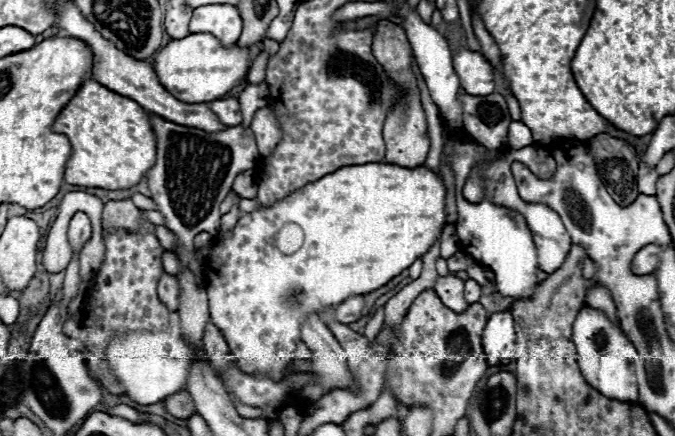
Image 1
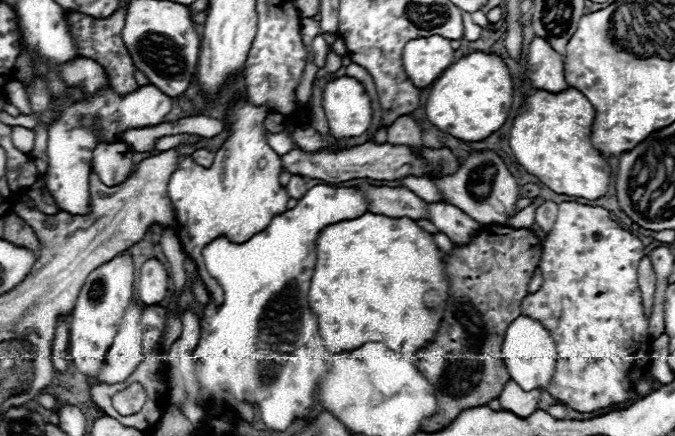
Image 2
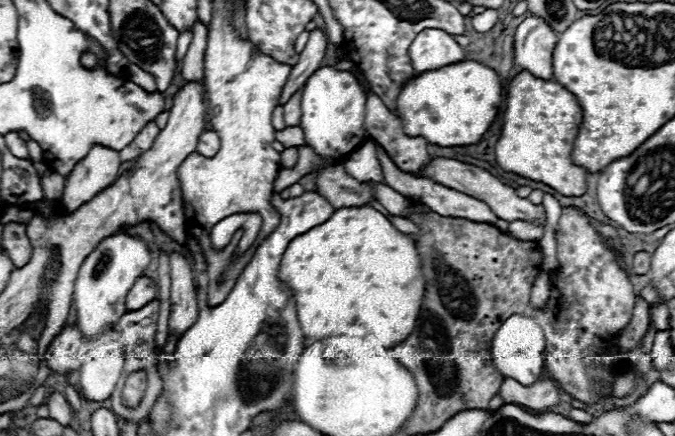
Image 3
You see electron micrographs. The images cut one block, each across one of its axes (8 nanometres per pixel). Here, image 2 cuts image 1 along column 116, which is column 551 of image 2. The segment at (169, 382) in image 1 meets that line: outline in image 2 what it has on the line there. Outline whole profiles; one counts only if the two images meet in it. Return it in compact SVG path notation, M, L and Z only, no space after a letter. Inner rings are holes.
M518 316L506 330L506 338L502 344L502 360L506 362L510 378L518 386L522 386L522 390L536 390L536 388L546 390L554 376L558 356L550 332L538 320L532 320L528 316Z

